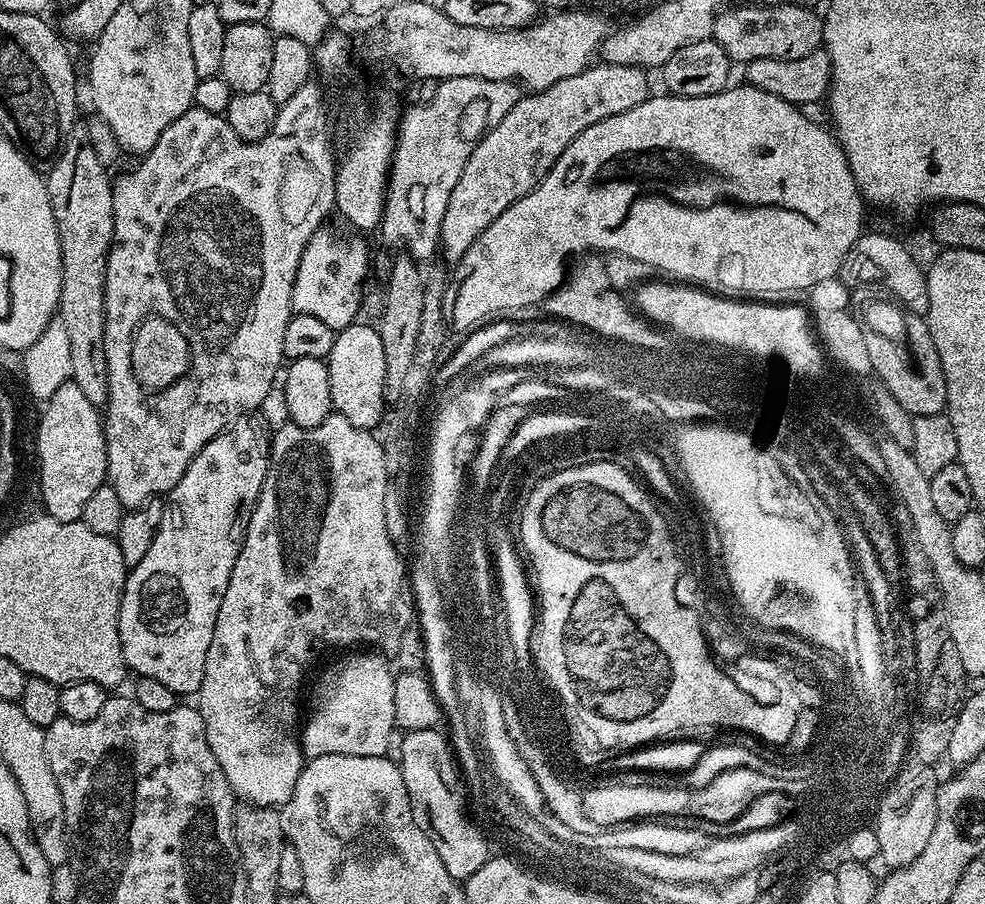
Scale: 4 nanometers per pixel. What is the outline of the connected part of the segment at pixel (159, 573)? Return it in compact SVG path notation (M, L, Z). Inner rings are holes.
M237 423L227 430L215 436L206 446L202 446L195 458L190 462L186 474L178 478L178 486L174 486L172 491L167 493L166 500L169 504L163 505L164 513L160 519L160 525L156 531L154 542L150 542L150 550L146 550L146 555L142 557L142 562L134 566L128 574L128 580L124 583L124 593L120 603L120 613L118 614L118 634L122 642L122 654L125 665L129 669L136 671L137 677L145 676L154 678L157 682L162 682L165 686L170 686L177 697L184 698L191 694L199 693L202 686L202 678L206 674L206 653L210 651L210 638L214 638L214 622L218 622L218 606L222 606L222 597L226 594L226 586L230 583L230 570L234 570L234 562L238 562L238 554L244 545L248 523L252 517L252 512L256 508L256 503L262 490L262 482L268 473L268 462L270 459L270 436L263 427L255 428L252 424Z

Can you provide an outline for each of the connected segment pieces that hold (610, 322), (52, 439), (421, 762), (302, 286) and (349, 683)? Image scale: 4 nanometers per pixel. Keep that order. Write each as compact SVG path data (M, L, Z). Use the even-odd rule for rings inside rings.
M590 254L585 255L577 264L580 265L577 268L575 265L571 269L570 275L560 288L551 292L544 301L542 308L552 315L549 317L562 322L566 316L571 316L577 329L581 329L583 324L588 324L591 328L600 329L603 334L634 344L661 345L660 336L653 335L648 328L636 323L636 320L632 319L632 314L625 311L622 306L623 300L617 297L617 292L612 292L612 288L608 288L608 280L604 280L600 264L596 264L596 260L592 259Z
M71 382L58 386L58 390L54 390L53 398L51 398L47 407L48 416L44 416L42 426L39 427L40 434L40 453L44 457L44 490L42 495L42 508L47 512L49 508L52 511L47 515L53 516L58 522L74 522L80 520L82 510L86 510L86 501L94 495L94 490L98 490L98 486L102 486L106 482L108 475L108 459L106 458L106 442L104 441L104 425L102 423L101 413L98 411L97 405L90 402L90 398L86 398L86 394L82 394L82 390L78 390L78 386Z
M434 728L404 732L400 773L406 782L406 794L410 798L410 810L414 810L414 822L418 822L418 826L426 830L426 838L434 842L434 850L438 850L438 858L442 858L442 866L450 870L455 880L465 882L472 874L482 870L482 862L488 856L484 853L481 836L469 827L464 812L461 812L460 789L447 749L444 748L444 735L443 731Z
M327 230L315 232L298 262L292 291L293 313L314 314L314 318L337 330L357 323L371 264L366 241L343 240Z
M356 650L348 655L352 654L320 680L316 705L309 716L307 713L300 733L300 746L308 760L326 754L382 756L390 732L397 729L394 718L396 676L393 669L390 664L388 669L384 661L387 659L375 651Z

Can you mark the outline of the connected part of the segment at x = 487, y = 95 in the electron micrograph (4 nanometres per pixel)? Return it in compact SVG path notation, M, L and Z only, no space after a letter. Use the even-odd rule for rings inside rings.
M463 76L462 78L450 78L449 80L441 80L434 92L434 98L425 105L414 104L407 110L408 113L404 117L400 116L395 136L395 148L392 154L392 171L388 181L388 194L385 198L384 219L378 227L378 235L385 240L392 248L400 248L407 255L411 256L417 262L425 262L432 255L437 255L440 246L440 227L442 226L442 214L446 214L446 202L450 202L450 193L454 191L455 184L458 183L458 177L462 174L462 166L466 166L466 158L470 158L470 154L474 154L474 146L478 146L478 142L484 135L494 126L498 126L498 122L502 122L502 118L506 118L506 114L510 114L510 110L520 101L522 95L521 85L511 80L487 80L486 78L470 78Z

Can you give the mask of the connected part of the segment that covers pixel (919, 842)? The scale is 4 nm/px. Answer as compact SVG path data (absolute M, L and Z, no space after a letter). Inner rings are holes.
M928 767L924 770L913 770L903 776L899 788L892 792L892 796L881 808L880 822L874 829L878 838L879 859L884 860L885 869L908 868L934 835L934 822L938 822L938 779L936 768Z

